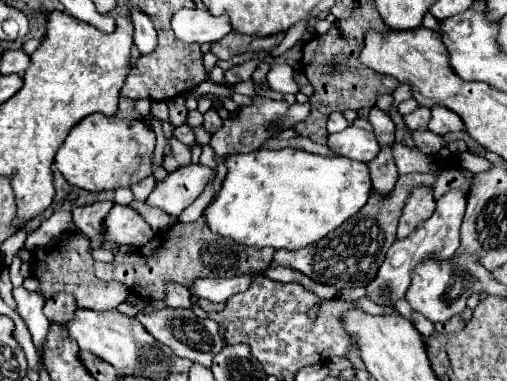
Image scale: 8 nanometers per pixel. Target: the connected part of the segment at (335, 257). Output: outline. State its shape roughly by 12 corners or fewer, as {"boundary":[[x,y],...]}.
{"boundary":[[432,173],[400,175],[392,195],[304,251],[274,263],[316,283],[366,287],[396,241],[410,191]]}

